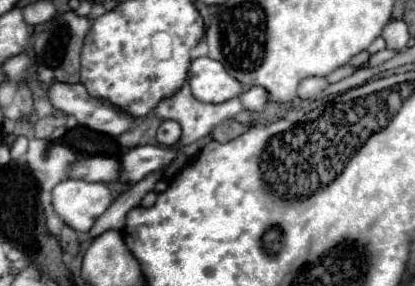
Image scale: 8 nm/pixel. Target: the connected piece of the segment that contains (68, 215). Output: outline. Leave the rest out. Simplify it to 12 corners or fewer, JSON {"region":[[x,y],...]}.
{"region":[[68,178],[52,190],[56,214],[88,232],[112,200],[102,182]]}

